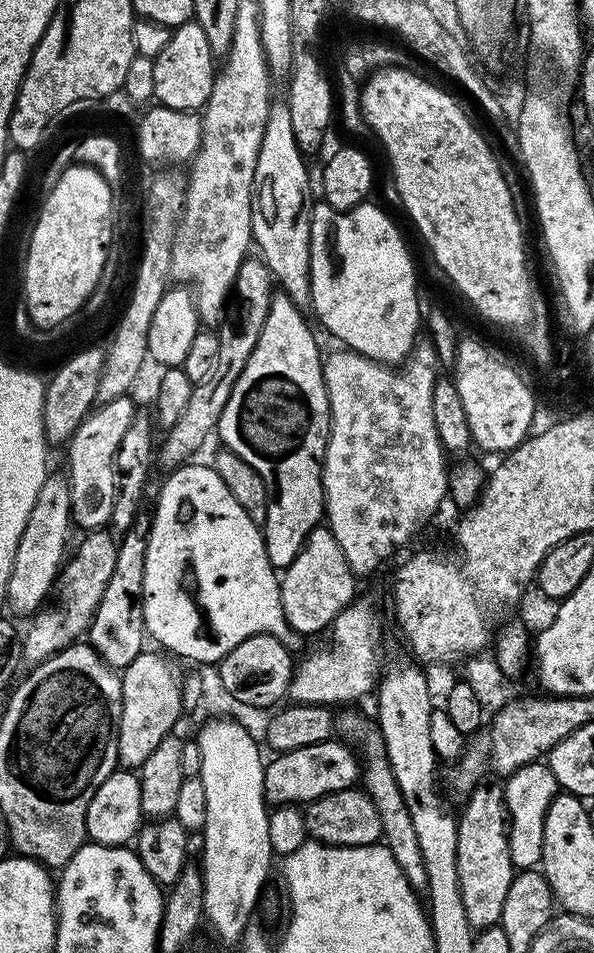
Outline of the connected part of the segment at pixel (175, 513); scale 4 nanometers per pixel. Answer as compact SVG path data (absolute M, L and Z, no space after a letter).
M189 462L184 467L175 469L169 475L172 477L160 488L160 497L156 500L156 512L151 513L152 529L148 532L144 578L145 629L147 635L151 639L153 636L161 644L161 646L159 645L161 649L169 648L169 650L164 650L171 653L173 657L185 656L186 659L197 660L200 664L215 665L223 656L230 654L230 650L234 650L234 646L238 646L238 642L257 634L267 634L278 638L288 649L296 650L302 640L298 633L287 624L286 614L283 612L282 598L280 597L281 577L278 575L277 569L272 567L270 558L266 554L261 525L255 524L250 518L250 514L246 514L246 510L242 510L242 506L238 506L234 494L230 494L230 490L226 490L226 482L222 482L222 478L218 478L215 467L208 465L207 468L204 464L196 463Z

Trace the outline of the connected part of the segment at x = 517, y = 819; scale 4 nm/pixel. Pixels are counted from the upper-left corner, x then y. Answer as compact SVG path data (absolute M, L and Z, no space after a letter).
M547 763L524 764L507 777L504 784L504 806L508 810L508 841L510 858L520 870L532 870L542 858L542 830L546 822L546 810L558 795L558 785Z

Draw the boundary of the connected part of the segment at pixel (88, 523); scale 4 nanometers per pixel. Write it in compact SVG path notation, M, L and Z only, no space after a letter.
M131 395L119 396L93 407L66 445L66 475L72 495L72 519L77 529L100 530L112 519L112 463L118 442L122 442L138 411L137 405L132 405L132 399Z

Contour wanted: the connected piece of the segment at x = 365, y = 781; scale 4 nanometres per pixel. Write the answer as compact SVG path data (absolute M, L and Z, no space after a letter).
M352 710L341 711L344 713L339 713L339 715L336 716L336 732L343 743L351 746L362 757L364 763L362 768L362 787L366 795L374 802L374 806L380 815L382 830L384 831L382 843L385 848L390 850L390 854L394 854L394 862L398 862L398 866L402 866L402 874L406 874L406 882L410 882L410 886L414 891L418 894L427 893L428 879L426 878L426 866L422 862L422 846L418 846L418 833L414 831L414 822L410 818L410 810L402 798L400 787L394 778L394 770L388 761L386 746L384 745L384 735L380 733L379 727L377 727L369 717L368 721L362 713L348 711Z

